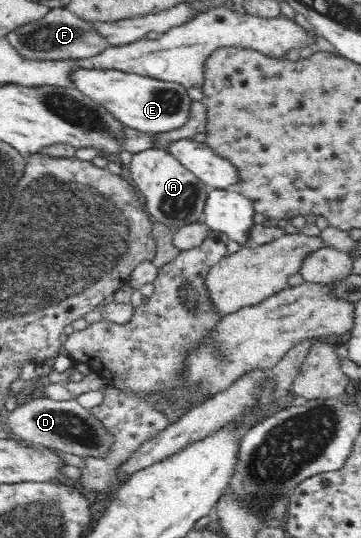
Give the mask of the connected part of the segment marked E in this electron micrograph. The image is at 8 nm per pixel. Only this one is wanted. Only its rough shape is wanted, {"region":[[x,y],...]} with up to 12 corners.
{"region":[[119,70],[72,75],[80,93],[150,135],[183,127],[187,88]]}

